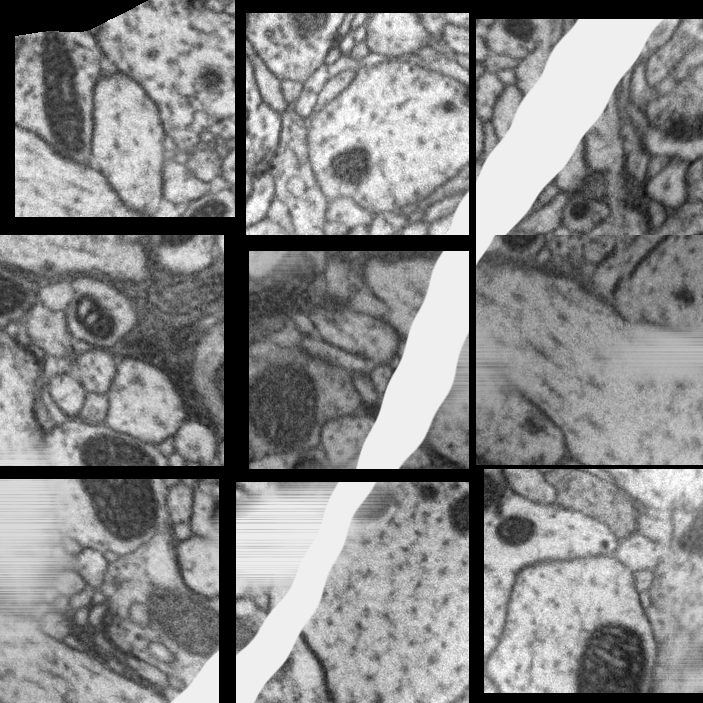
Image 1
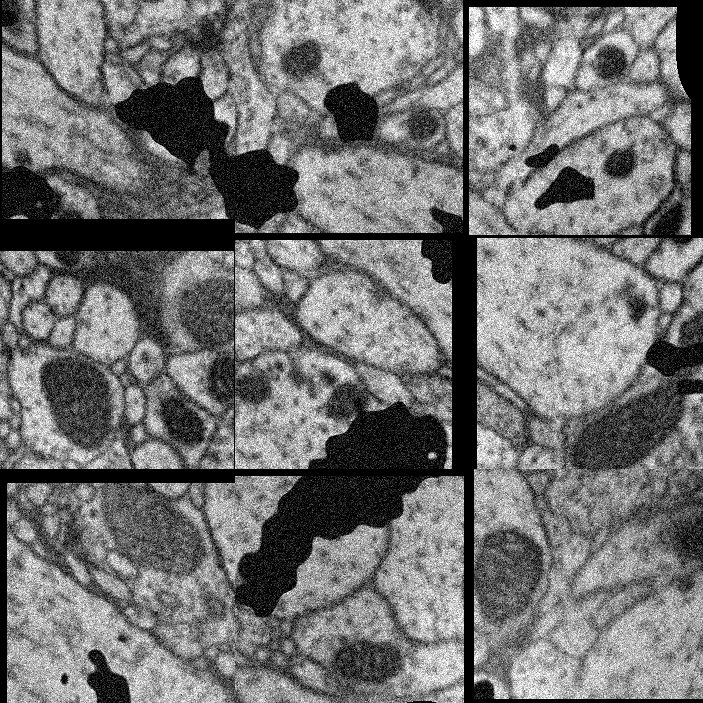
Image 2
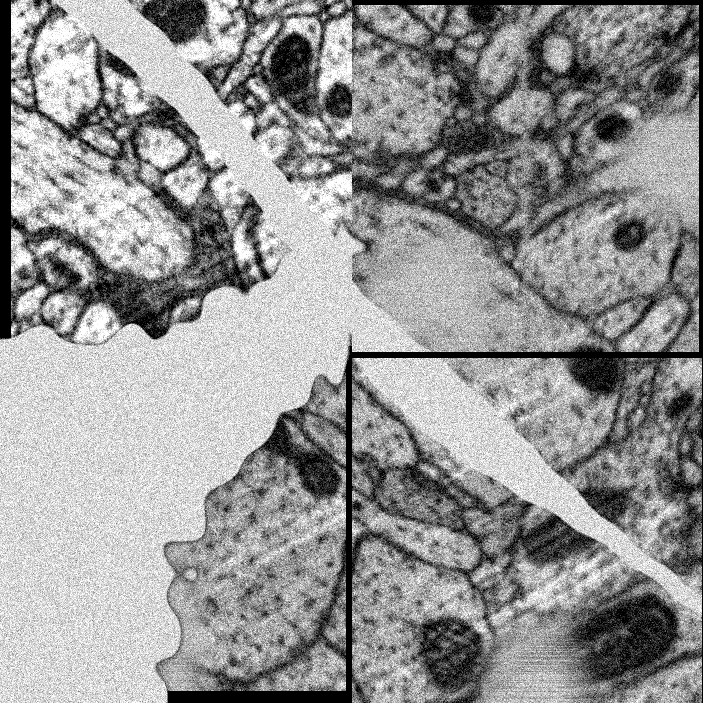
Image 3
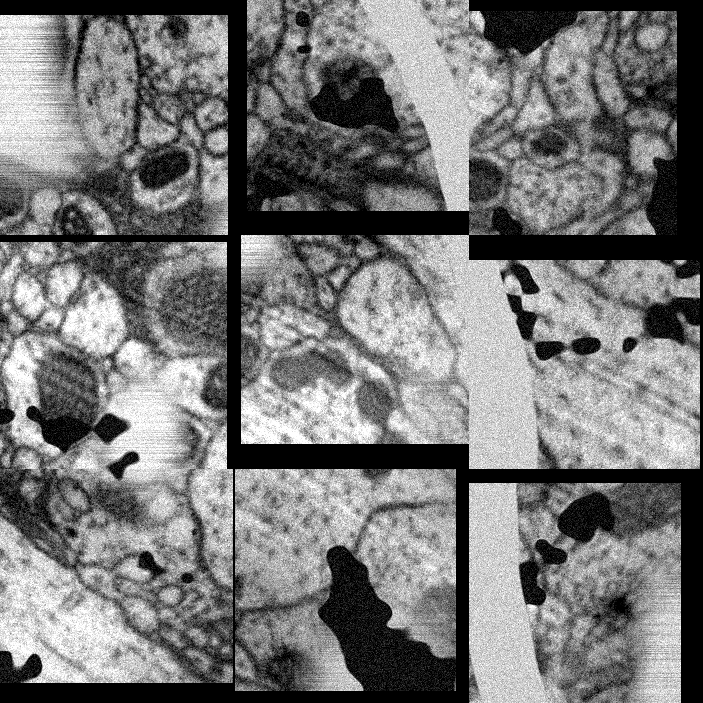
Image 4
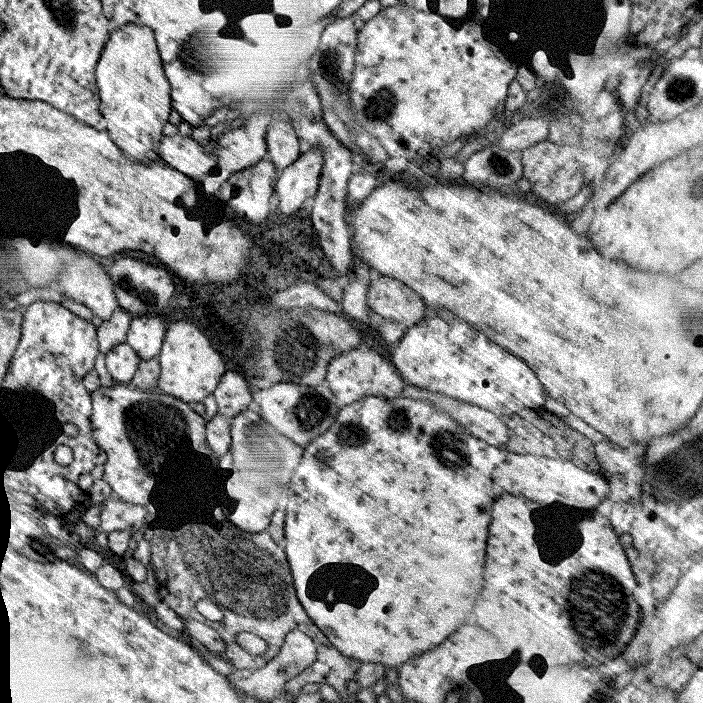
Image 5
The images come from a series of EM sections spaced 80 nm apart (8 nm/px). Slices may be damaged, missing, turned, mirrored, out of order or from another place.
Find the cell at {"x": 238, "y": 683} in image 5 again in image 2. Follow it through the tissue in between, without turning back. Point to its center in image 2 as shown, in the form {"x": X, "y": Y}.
{"x": 183, "y": 640}

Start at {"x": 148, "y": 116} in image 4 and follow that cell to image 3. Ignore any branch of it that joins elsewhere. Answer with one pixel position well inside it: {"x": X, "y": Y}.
{"x": 96, "y": 137}

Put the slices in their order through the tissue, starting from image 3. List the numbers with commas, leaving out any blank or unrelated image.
3, 5, 2, 1, 4

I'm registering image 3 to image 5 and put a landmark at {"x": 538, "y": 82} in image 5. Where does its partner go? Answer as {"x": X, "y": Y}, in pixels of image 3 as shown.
{"x": 474, "y": 114}

